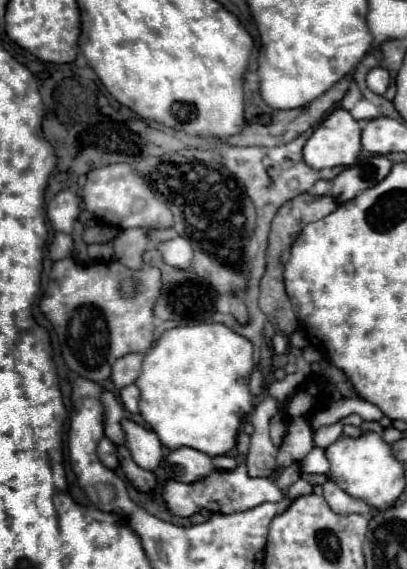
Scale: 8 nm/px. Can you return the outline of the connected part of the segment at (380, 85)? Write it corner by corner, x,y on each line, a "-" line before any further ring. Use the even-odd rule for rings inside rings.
376,67
376,69
372,69
368,73
366,83
368,83
370,91
374,91
378,95
384,95
384,91
386,91
386,87
390,83
390,75
388,75
388,71
384,67

